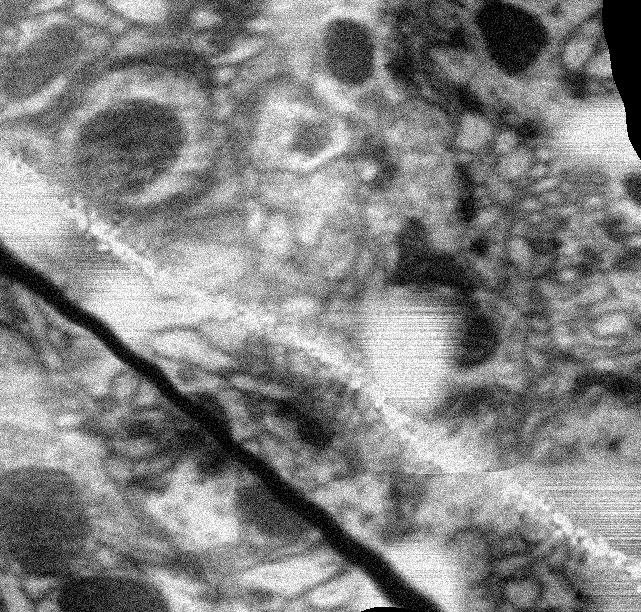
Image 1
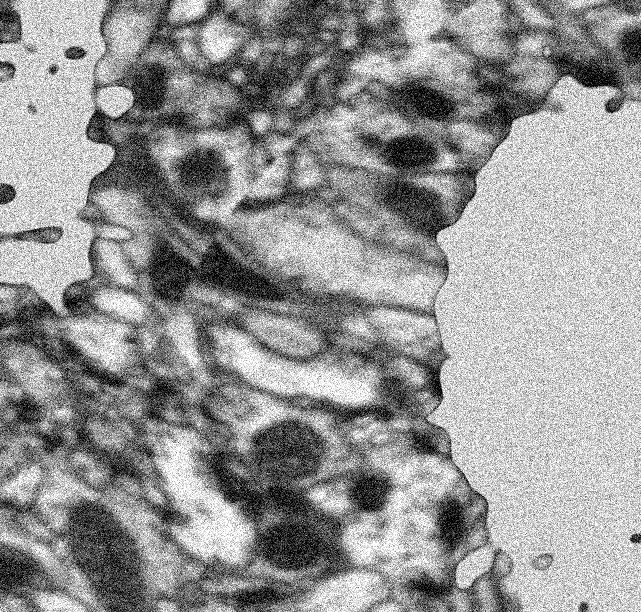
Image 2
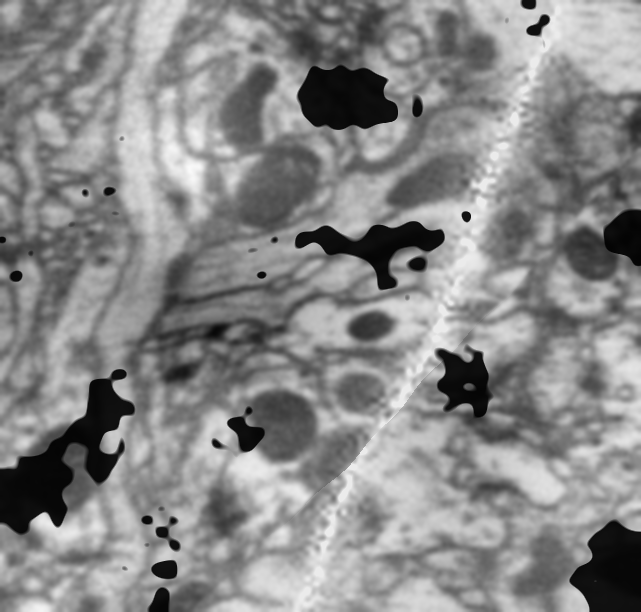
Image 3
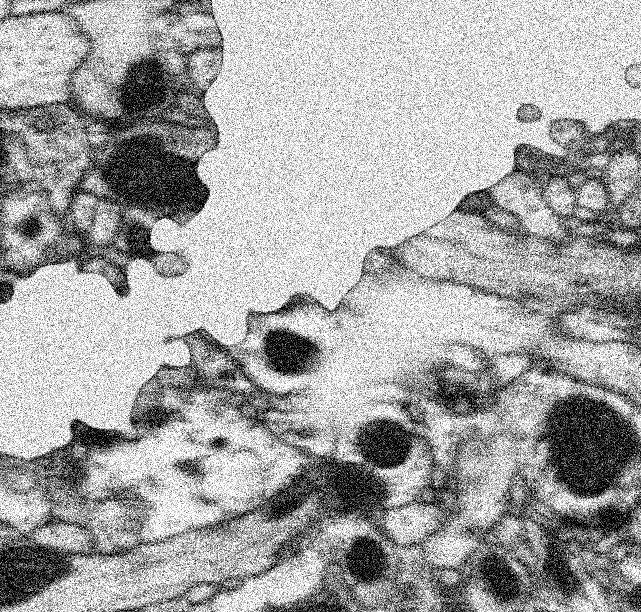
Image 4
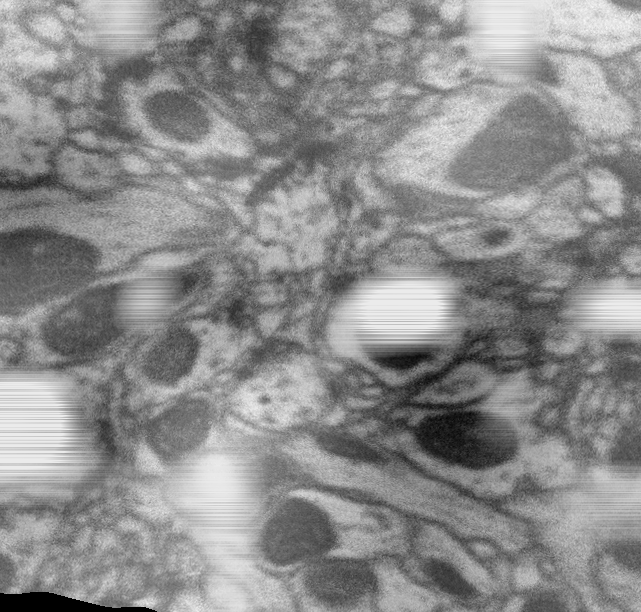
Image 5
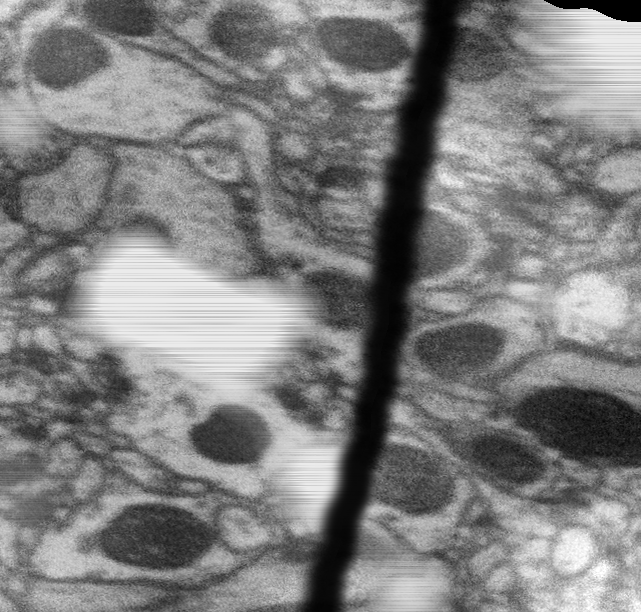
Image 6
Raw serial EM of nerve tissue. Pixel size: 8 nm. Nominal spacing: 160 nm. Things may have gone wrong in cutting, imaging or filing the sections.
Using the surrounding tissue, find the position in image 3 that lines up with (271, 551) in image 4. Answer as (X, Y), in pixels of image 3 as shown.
(400, 570)

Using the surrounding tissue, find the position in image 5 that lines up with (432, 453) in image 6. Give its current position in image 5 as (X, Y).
(150, 323)

